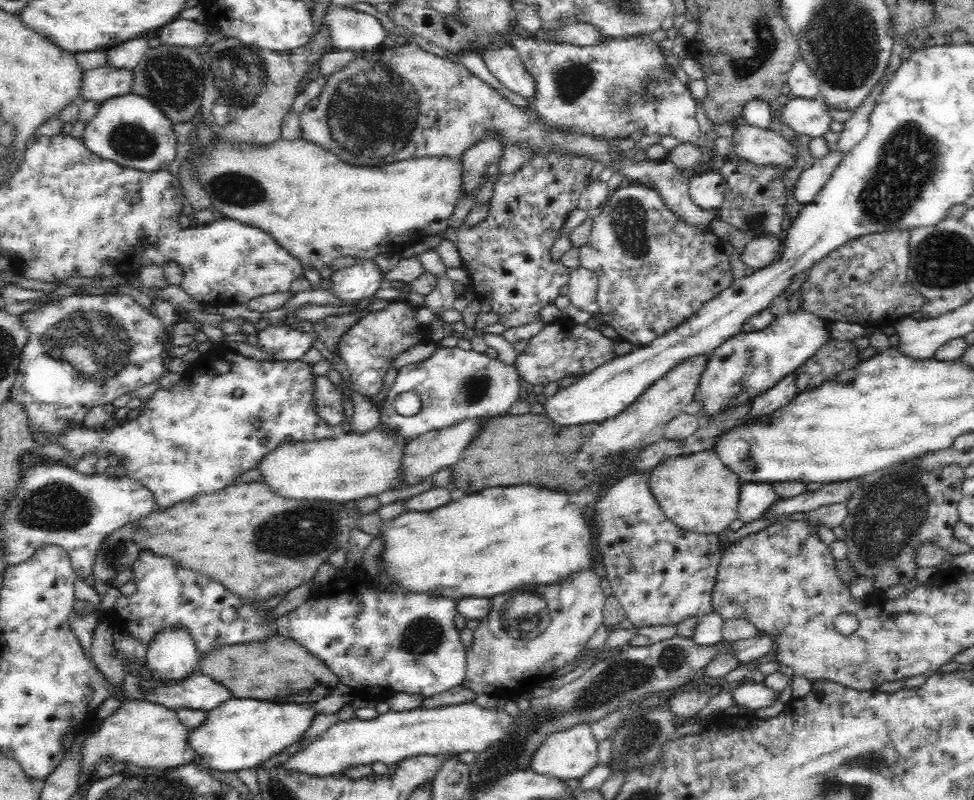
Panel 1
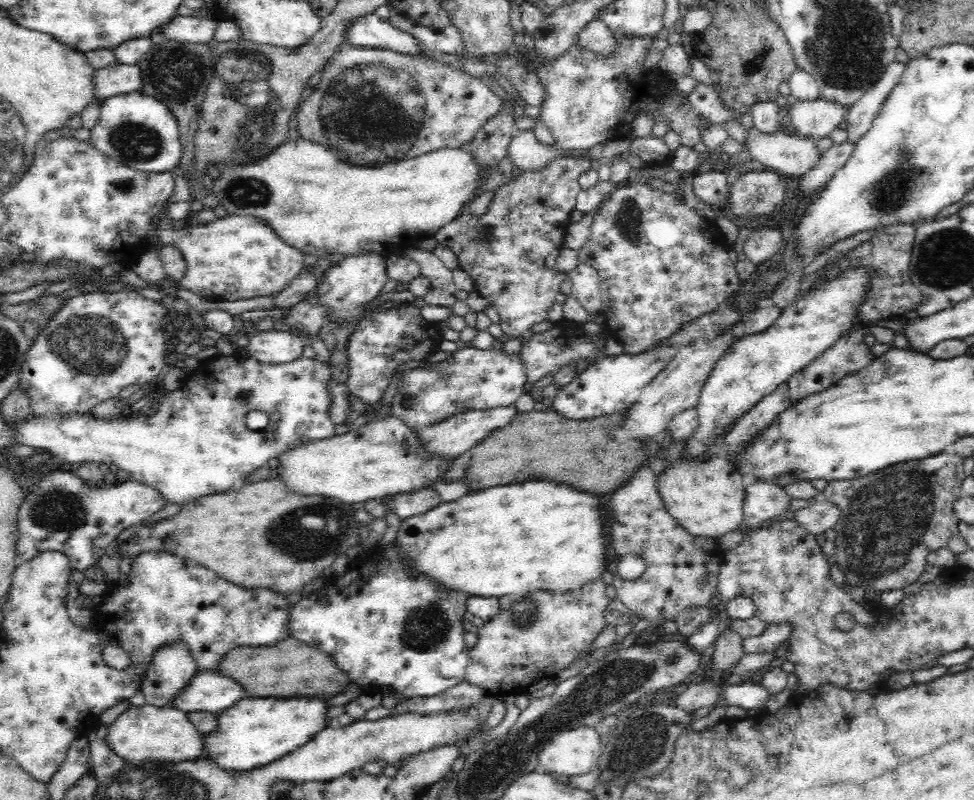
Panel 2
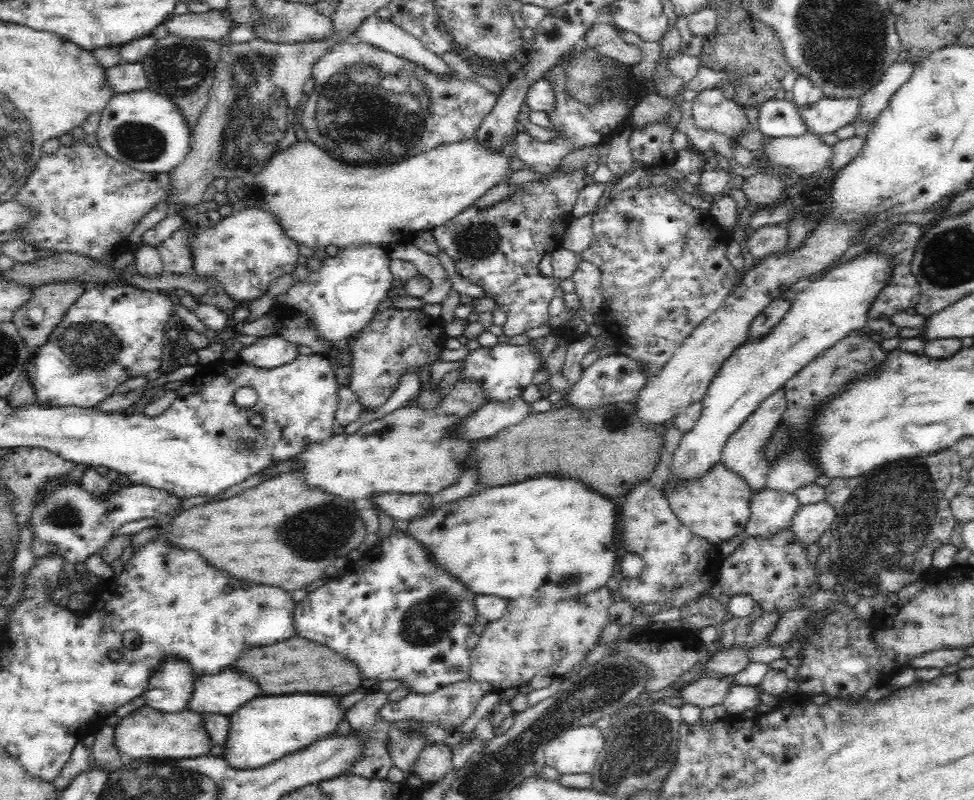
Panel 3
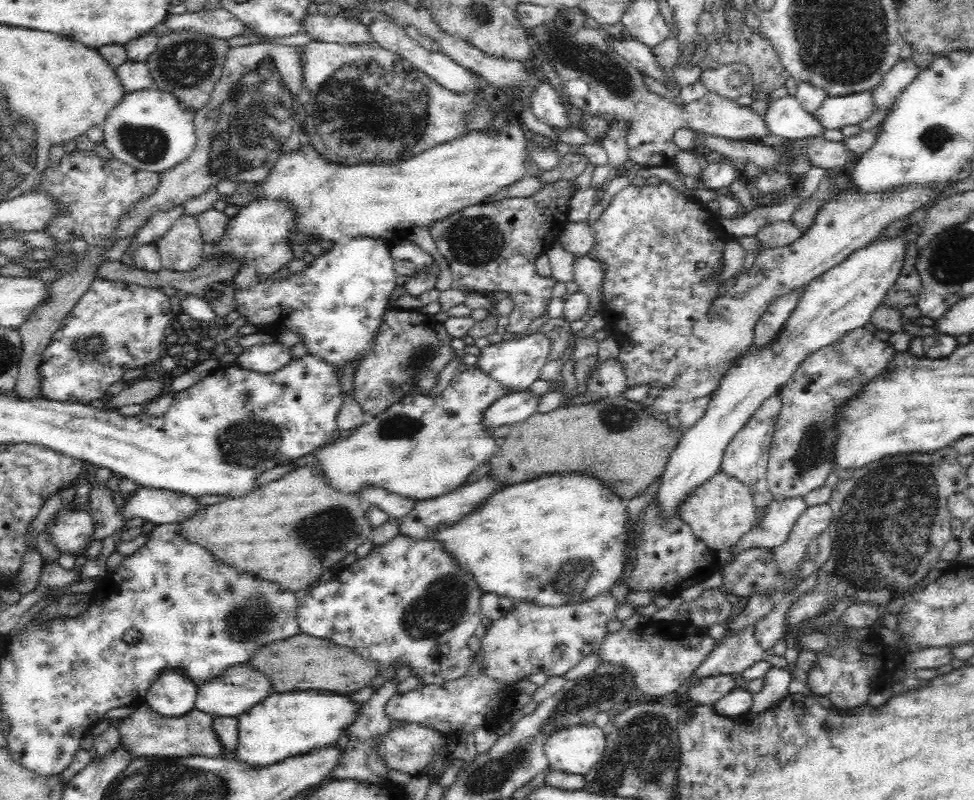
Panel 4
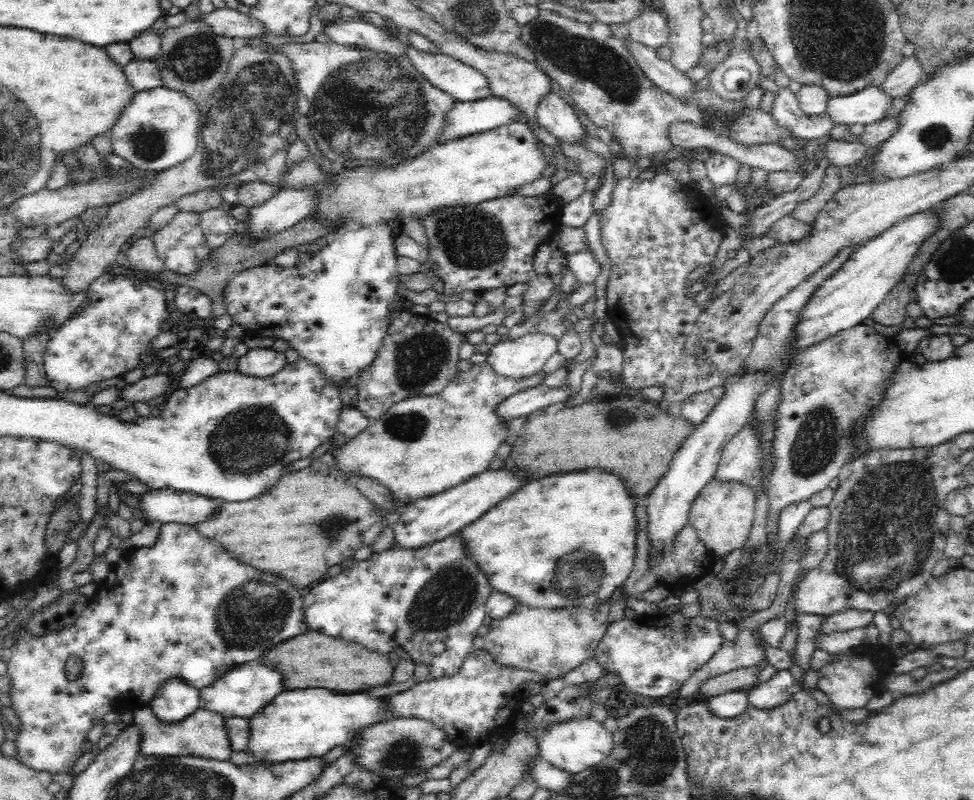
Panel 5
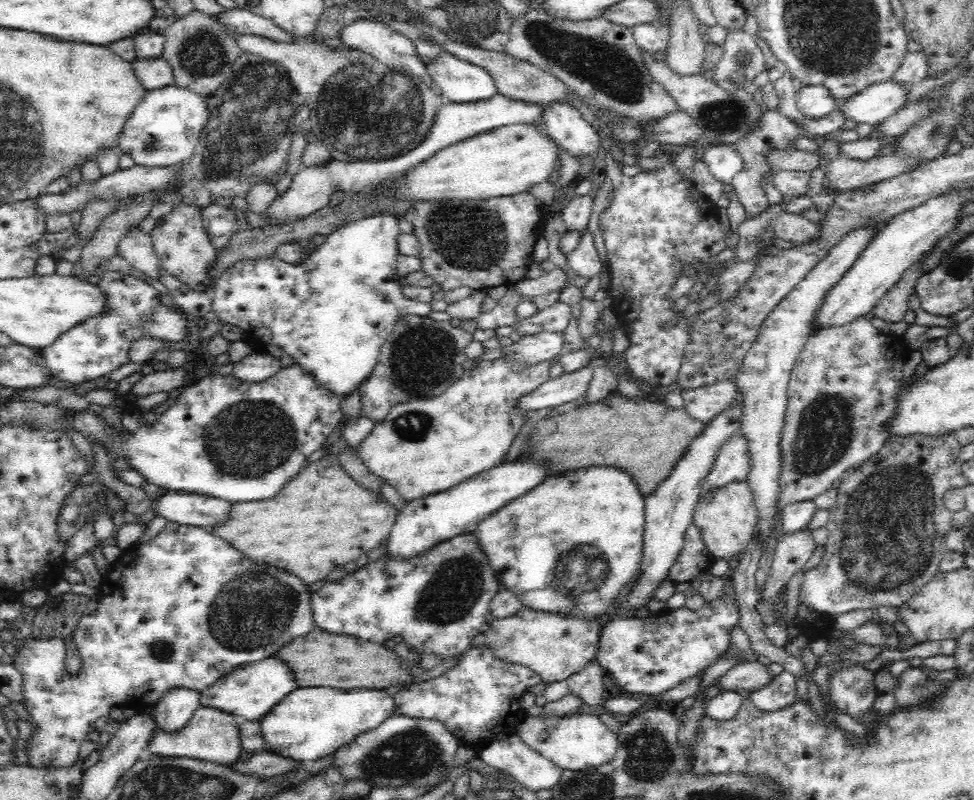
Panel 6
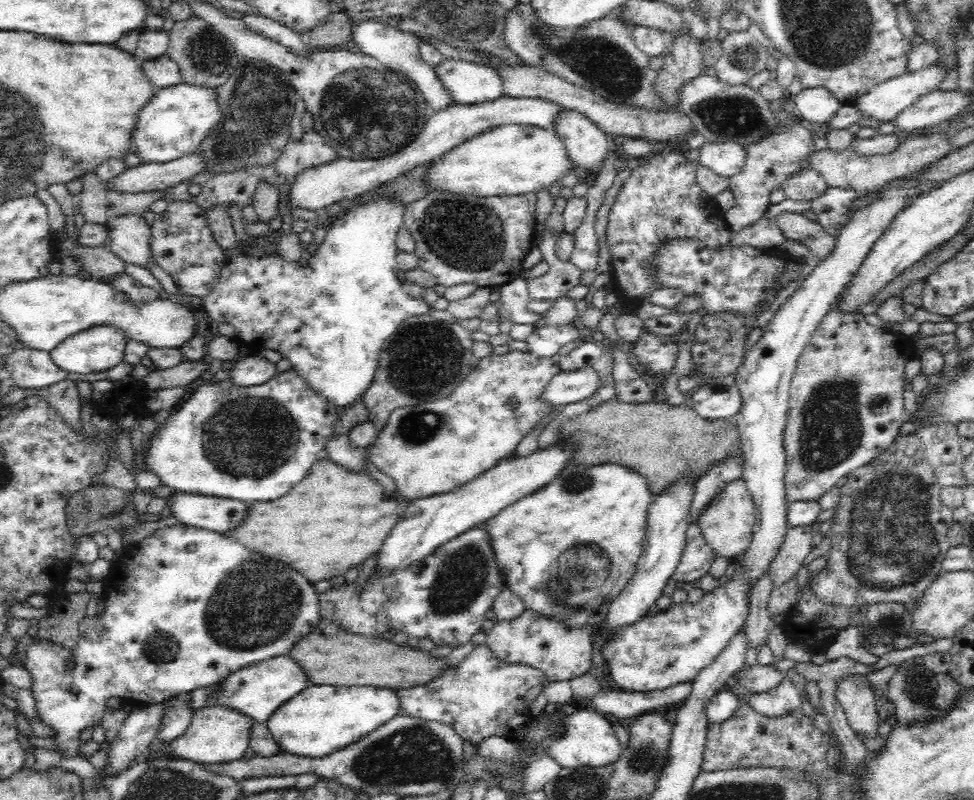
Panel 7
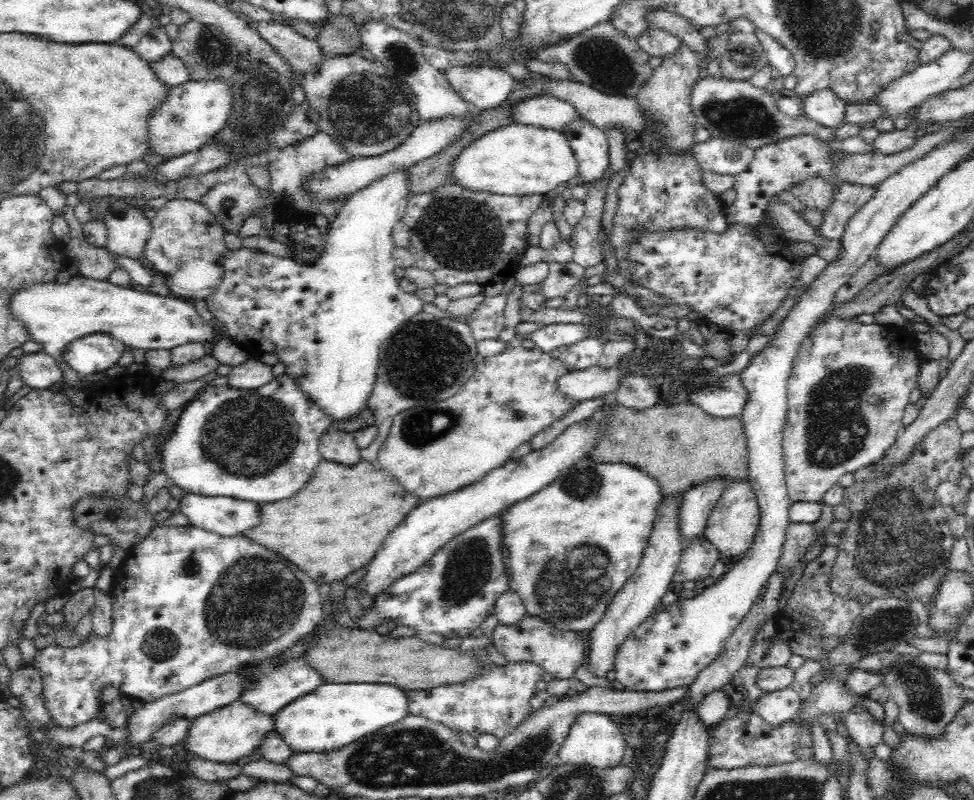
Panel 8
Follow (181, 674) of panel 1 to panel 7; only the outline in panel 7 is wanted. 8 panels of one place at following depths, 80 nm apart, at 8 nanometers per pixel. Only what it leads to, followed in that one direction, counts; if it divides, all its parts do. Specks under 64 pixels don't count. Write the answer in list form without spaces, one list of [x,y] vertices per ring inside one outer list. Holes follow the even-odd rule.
[[[189,693],[174,694],[166,701],[166,712],[163,714],[157,737],[163,742],[171,742],[186,732],[193,717],[189,704]]]

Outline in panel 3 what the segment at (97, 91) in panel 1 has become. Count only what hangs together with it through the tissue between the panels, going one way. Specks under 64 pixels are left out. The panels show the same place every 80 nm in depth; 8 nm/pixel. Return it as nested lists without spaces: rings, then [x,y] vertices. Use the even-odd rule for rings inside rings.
[[[118,63],[106,68],[107,81],[114,94],[126,94],[146,89],[148,81],[140,63]]]

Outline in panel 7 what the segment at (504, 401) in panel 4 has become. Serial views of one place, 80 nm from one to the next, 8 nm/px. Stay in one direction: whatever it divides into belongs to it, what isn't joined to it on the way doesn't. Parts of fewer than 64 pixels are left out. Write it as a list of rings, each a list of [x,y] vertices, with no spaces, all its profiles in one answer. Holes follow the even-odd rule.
[[[592,367],[574,372],[561,371],[551,379],[543,391],[543,402],[552,407],[566,406],[589,398],[600,385]]]

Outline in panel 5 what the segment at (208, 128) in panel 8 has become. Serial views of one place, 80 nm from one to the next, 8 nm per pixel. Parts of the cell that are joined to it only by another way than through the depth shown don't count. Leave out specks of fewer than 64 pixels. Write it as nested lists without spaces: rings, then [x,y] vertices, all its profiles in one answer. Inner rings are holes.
[[[158,86],[135,92],[108,134],[112,152],[132,167],[157,174],[173,168],[194,154],[199,144],[199,111],[195,99],[181,91]]]

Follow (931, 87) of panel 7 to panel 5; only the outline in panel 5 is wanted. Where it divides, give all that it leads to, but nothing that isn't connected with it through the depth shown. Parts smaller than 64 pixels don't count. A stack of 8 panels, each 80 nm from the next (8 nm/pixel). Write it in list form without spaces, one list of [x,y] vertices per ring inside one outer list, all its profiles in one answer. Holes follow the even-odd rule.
[[[869,86],[848,94],[847,97],[829,97],[824,115],[830,117],[832,126],[836,124],[870,124],[884,119],[884,110],[890,106],[892,98],[880,87]]]

